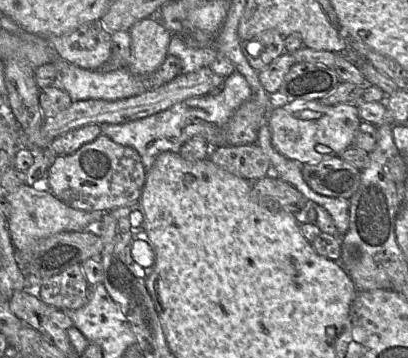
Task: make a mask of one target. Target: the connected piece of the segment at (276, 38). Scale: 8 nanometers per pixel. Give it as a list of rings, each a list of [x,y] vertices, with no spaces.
[[[265,30],[251,39],[242,40],[242,51],[252,68],[259,72],[286,52],[284,38],[276,30]]]

